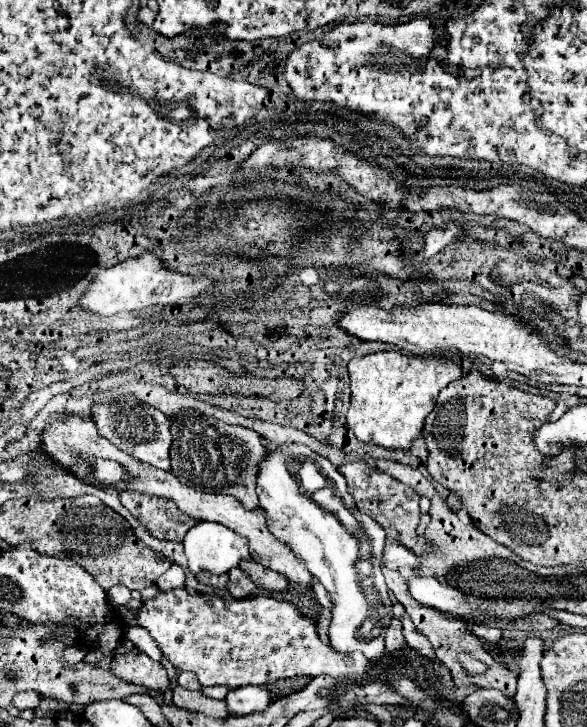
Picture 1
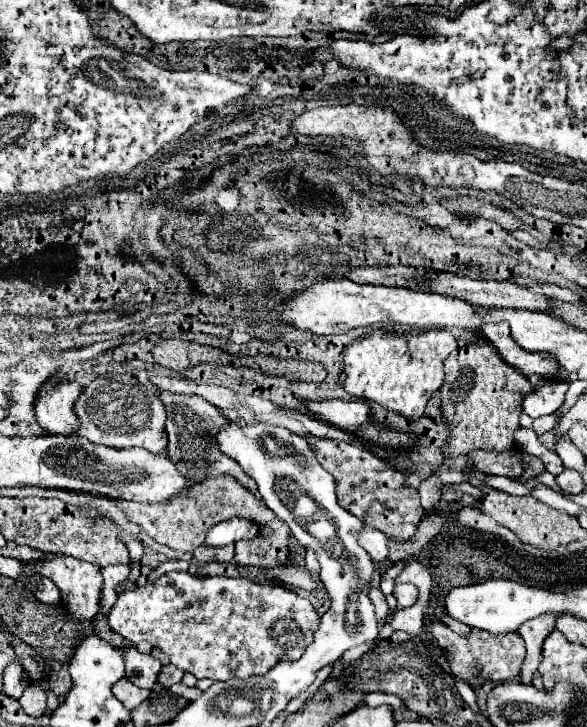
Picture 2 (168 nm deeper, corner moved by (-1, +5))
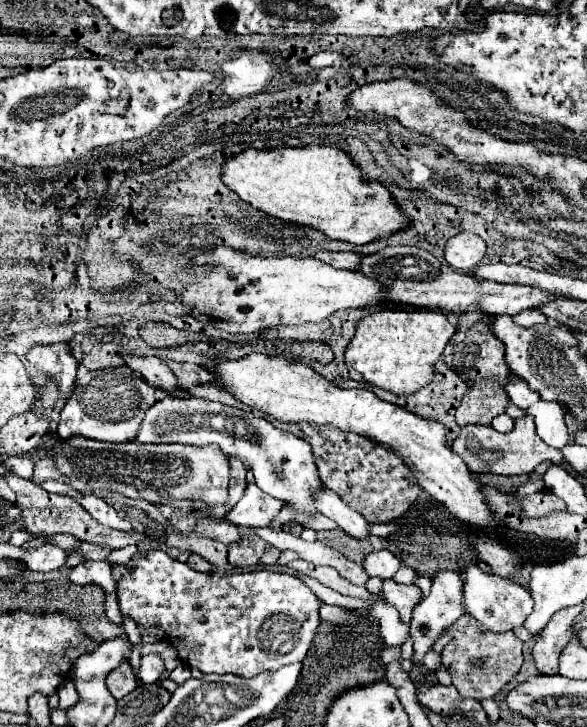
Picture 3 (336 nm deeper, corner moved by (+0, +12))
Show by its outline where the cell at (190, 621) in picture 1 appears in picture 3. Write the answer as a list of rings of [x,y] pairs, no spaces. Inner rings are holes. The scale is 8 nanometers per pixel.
[[[150,550],[118,582],[120,610],[138,626],[154,632],[164,632],[164,638],[178,650],[186,666],[198,668],[202,674],[236,674],[252,678],[262,672],[302,662],[316,632],[318,598],[292,574],[278,572],[246,572],[246,574],[202,574],[188,564],[172,560],[164,550]]]

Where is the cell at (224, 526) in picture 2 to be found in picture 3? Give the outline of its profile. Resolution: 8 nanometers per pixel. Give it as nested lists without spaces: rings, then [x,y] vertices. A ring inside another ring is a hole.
[[[248,484],[240,502],[228,512],[228,520],[238,526],[268,526],[284,508],[284,500],[272,498],[256,484]]]

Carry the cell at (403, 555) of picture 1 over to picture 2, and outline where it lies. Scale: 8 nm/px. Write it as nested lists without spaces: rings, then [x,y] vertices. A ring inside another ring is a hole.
[[[365,527],[365,535],[361,535],[361,545],[369,551],[369,555],[379,563],[379,561],[387,561],[389,557],[389,539],[371,527]]]

